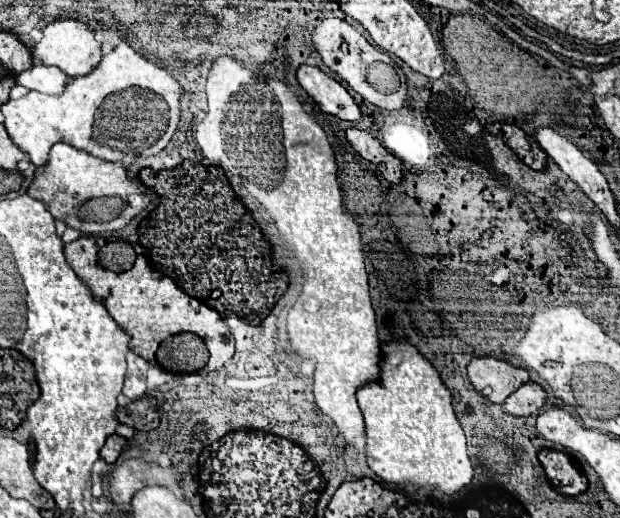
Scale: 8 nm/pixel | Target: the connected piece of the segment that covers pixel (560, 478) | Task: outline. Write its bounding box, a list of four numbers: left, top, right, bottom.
[539,450,587,496]

